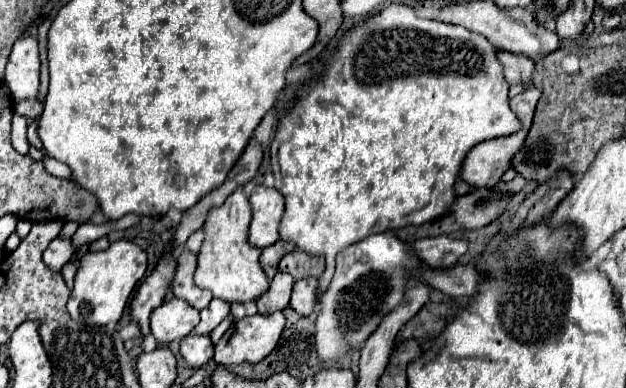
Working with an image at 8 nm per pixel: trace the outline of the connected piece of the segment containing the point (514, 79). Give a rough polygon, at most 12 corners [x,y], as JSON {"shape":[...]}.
{"shape":[[497,50],[509,84],[531,86],[533,60]]}

